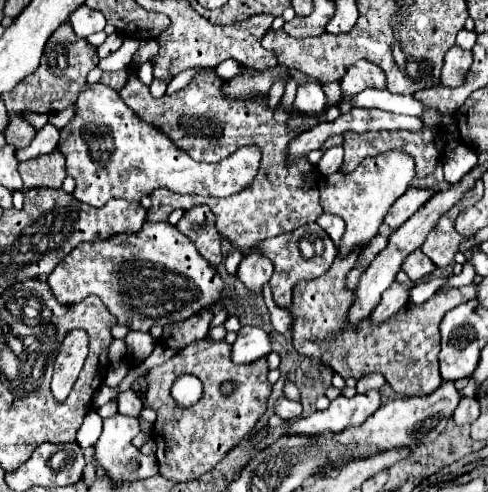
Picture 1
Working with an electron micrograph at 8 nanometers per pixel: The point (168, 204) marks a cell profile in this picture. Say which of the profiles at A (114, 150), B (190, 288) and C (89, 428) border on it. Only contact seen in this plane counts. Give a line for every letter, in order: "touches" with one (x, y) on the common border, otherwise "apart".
A: touches (176, 192)
B: touches (156, 220)
C: apart

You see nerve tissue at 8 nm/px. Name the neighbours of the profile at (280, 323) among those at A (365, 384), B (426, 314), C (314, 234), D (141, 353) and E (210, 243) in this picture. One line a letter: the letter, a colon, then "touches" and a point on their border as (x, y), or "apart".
A: apart
B: touches (293, 322)
C: touches (273, 299)
D: apart
E: apart

